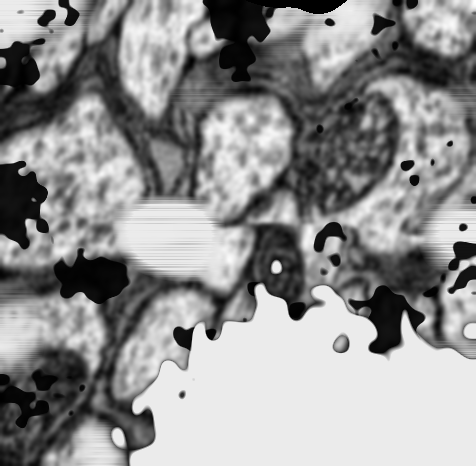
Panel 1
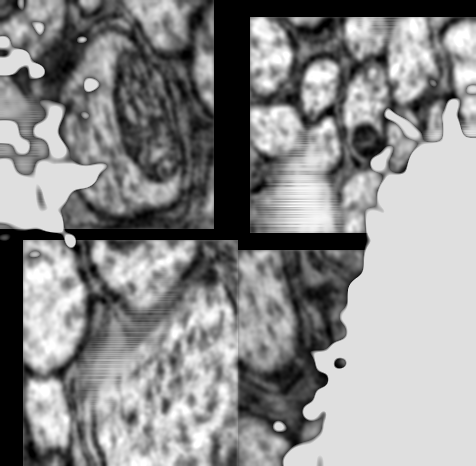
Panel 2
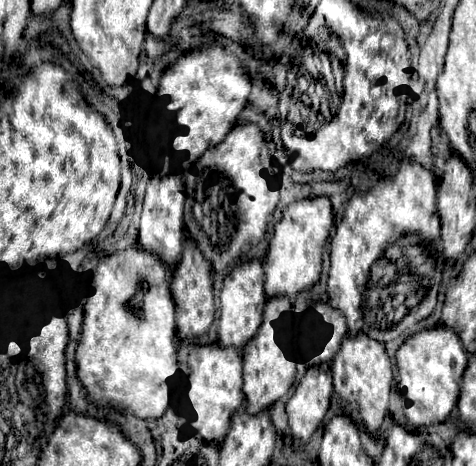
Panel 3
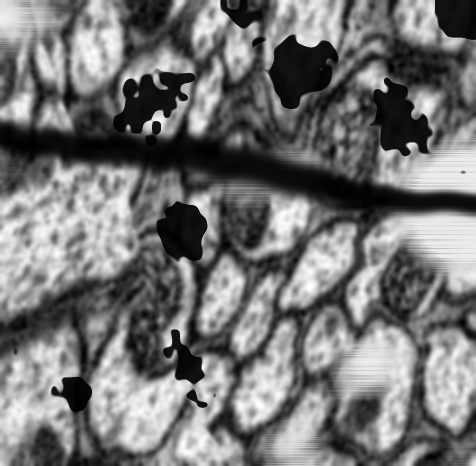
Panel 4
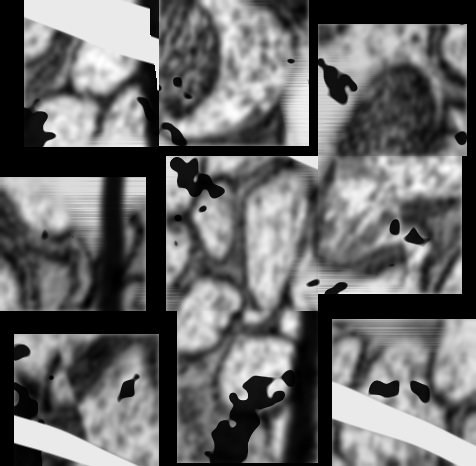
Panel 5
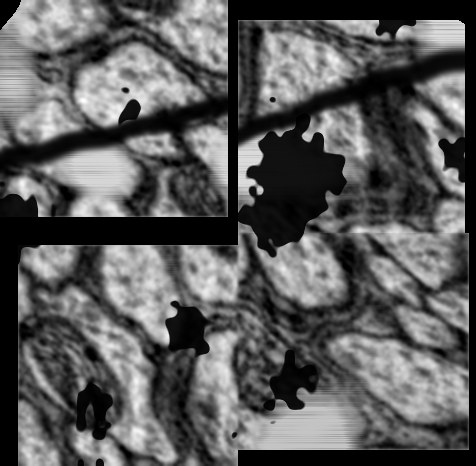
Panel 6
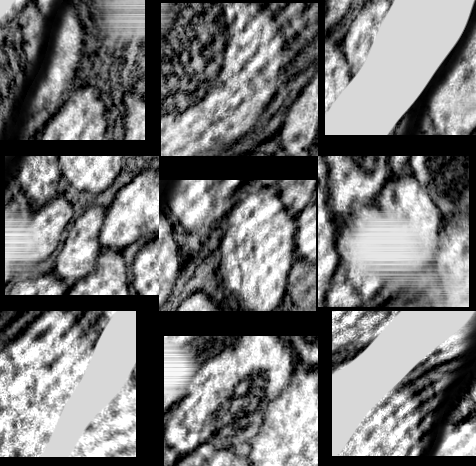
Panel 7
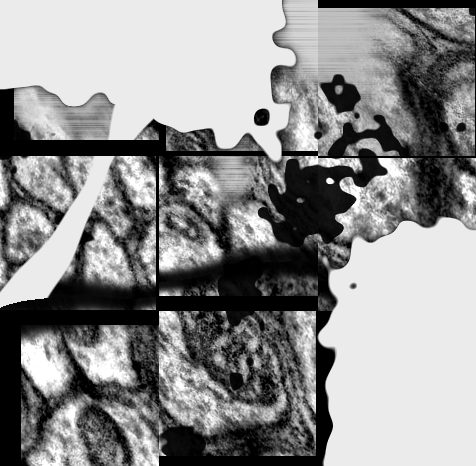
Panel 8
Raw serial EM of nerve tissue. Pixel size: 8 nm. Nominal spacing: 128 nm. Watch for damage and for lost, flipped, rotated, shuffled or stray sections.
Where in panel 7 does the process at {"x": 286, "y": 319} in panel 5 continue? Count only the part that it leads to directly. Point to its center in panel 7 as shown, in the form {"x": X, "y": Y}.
{"x": 81, "y": 250}

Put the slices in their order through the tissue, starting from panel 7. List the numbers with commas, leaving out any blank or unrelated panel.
7, 8, 4, 6, 3, 2, 1, 5

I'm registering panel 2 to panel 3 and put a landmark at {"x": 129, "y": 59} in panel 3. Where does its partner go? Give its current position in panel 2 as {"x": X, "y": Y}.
{"x": 330, "y": 317}

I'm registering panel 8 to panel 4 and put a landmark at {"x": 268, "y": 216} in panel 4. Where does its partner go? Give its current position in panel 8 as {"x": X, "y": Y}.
{"x": 184, "y": 246}

